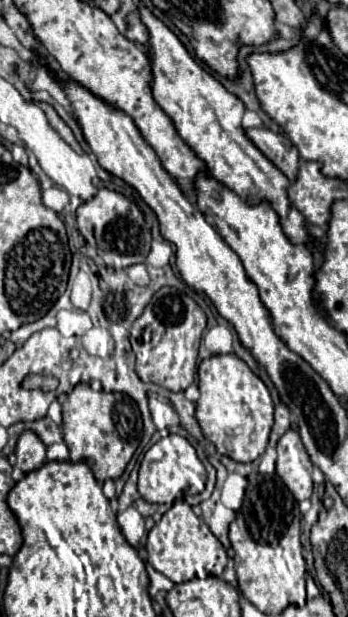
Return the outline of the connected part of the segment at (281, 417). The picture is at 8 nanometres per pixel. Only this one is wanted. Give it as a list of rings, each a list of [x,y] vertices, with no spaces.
[[[277,404],[275,406],[275,424],[271,428],[271,436],[269,436],[269,444],[275,446],[277,440],[291,428],[291,412],[285,404]]]

